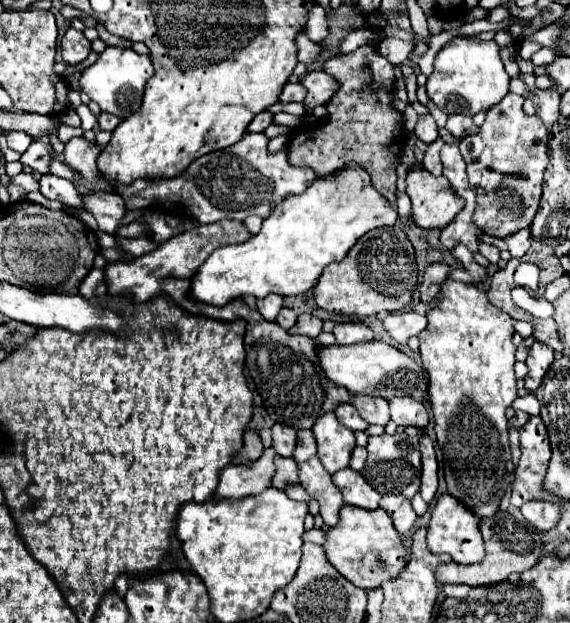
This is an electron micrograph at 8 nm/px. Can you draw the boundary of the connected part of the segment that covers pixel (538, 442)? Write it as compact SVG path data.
M531 417L527 425L519 429L521 433L521 461L513 481L513 497L509 513L521 519L521 505L529 499L553 499L543 489L545 471L551 459L549 437L541 417Z

